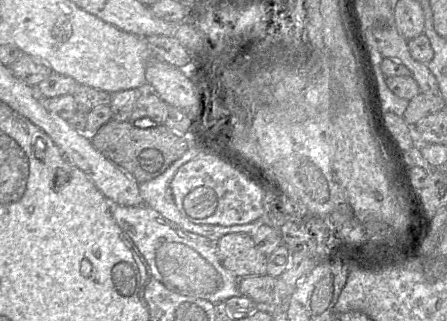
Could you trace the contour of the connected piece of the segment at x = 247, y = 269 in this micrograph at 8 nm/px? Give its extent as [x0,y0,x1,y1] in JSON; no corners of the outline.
[216,233,267,278]

